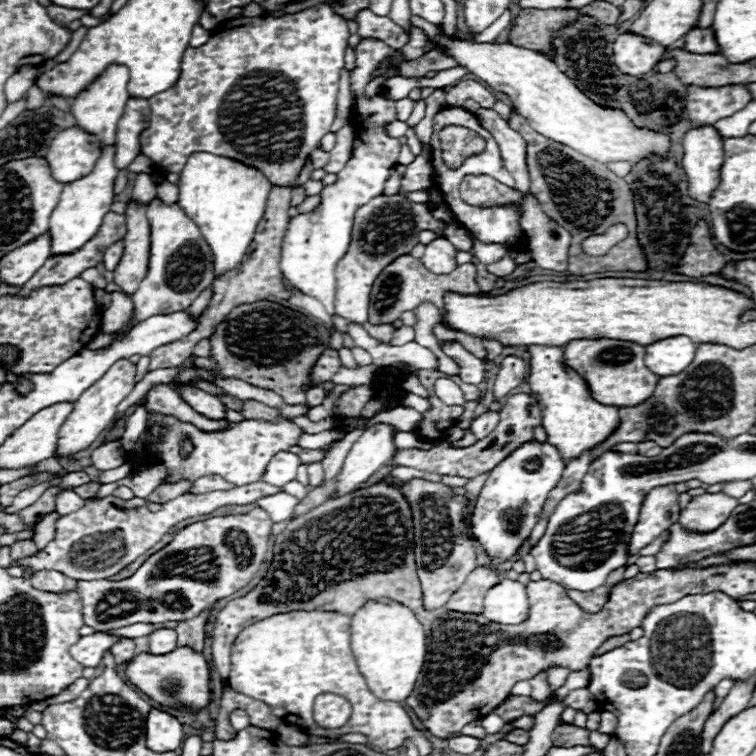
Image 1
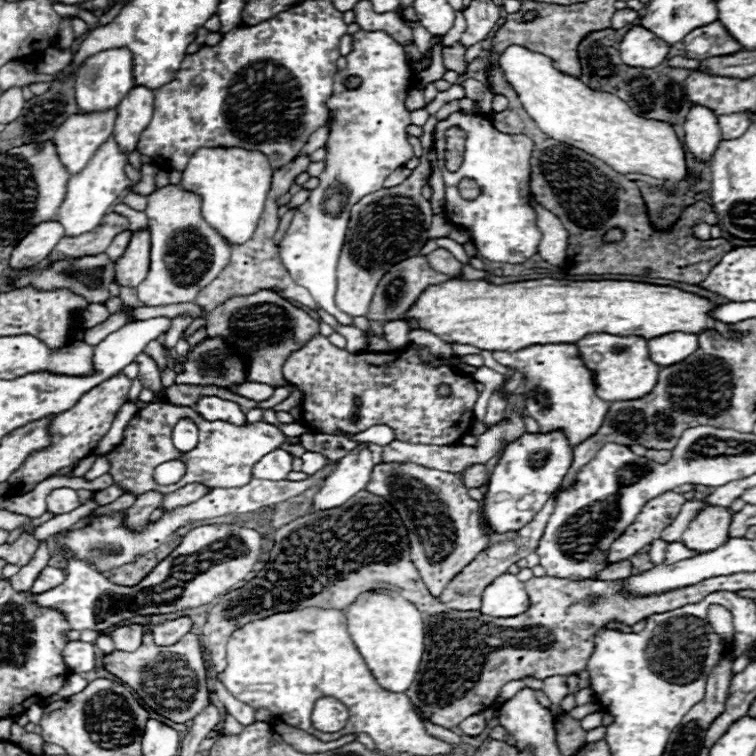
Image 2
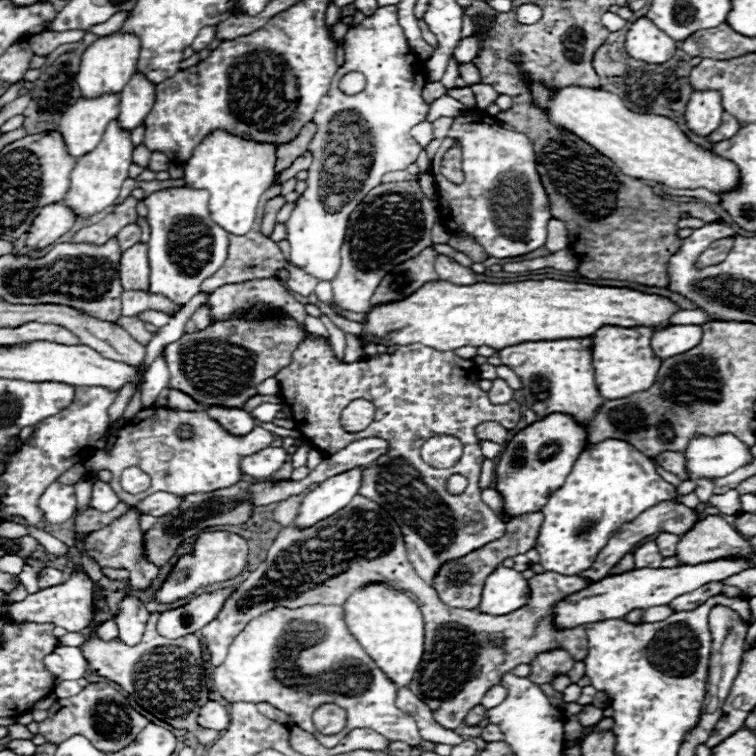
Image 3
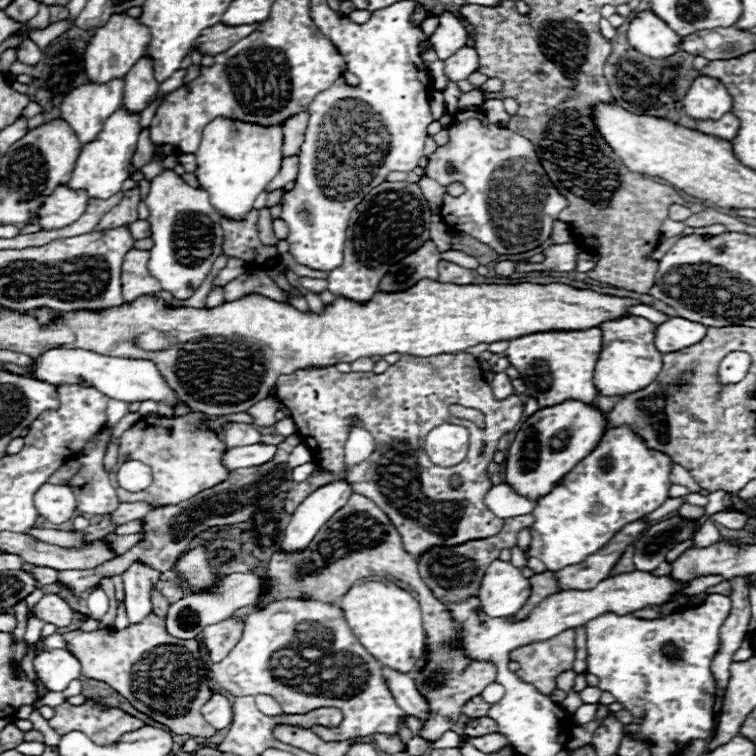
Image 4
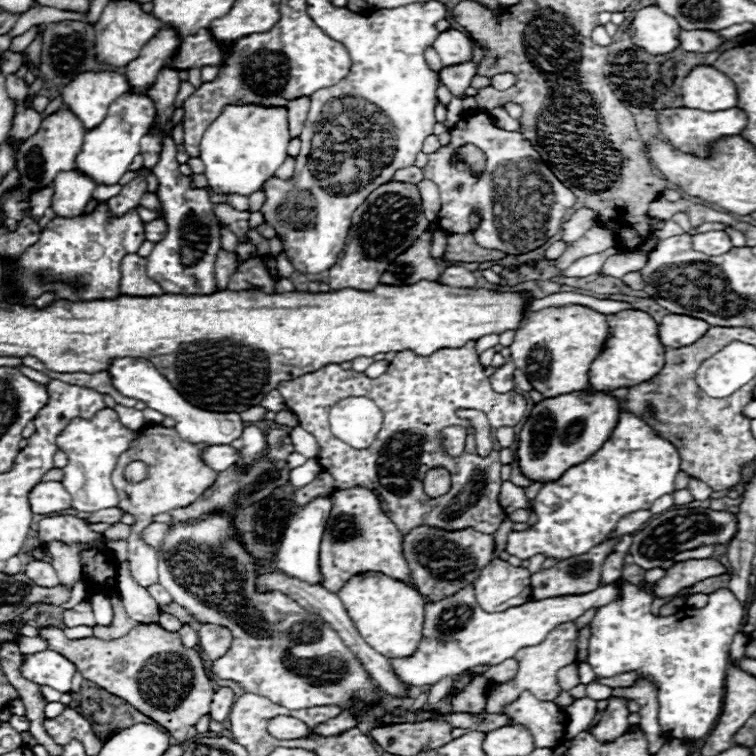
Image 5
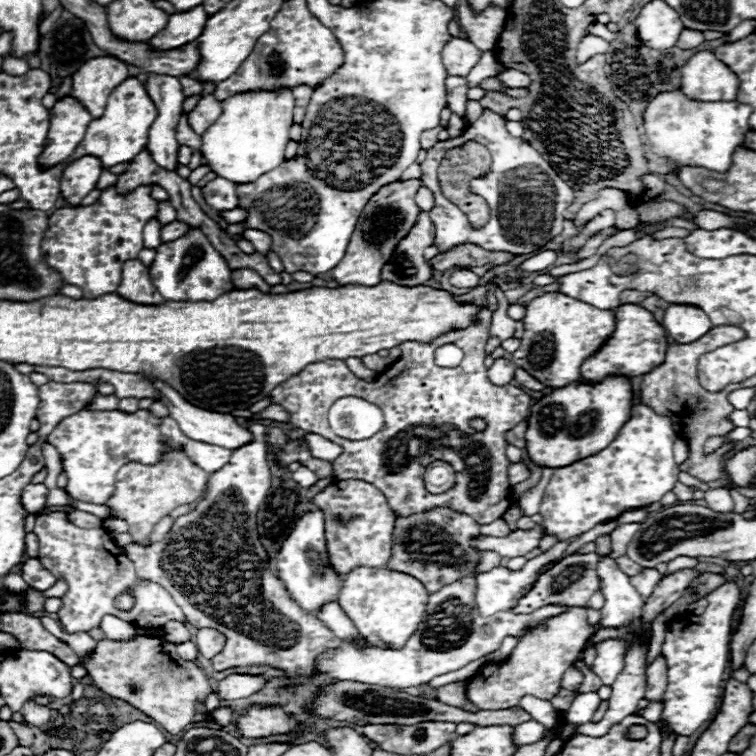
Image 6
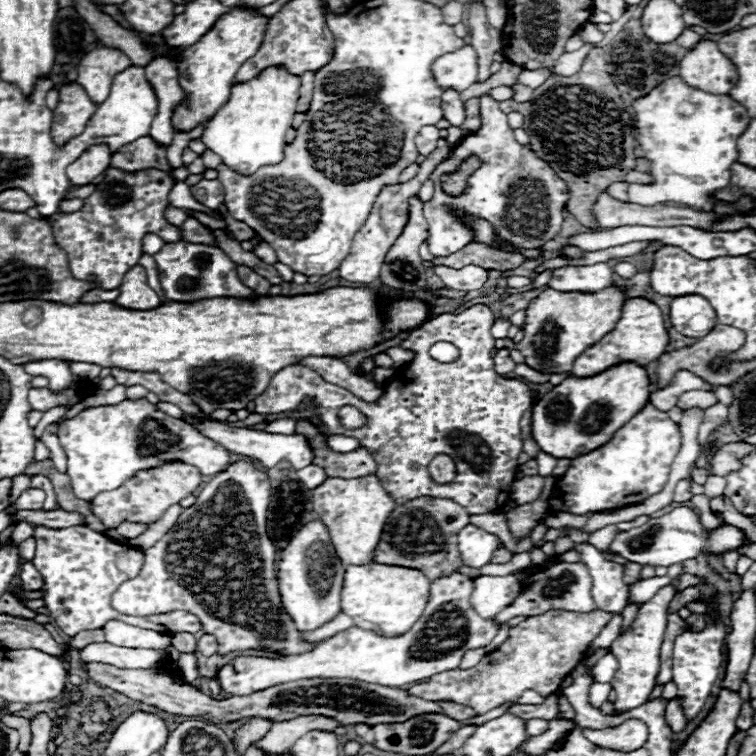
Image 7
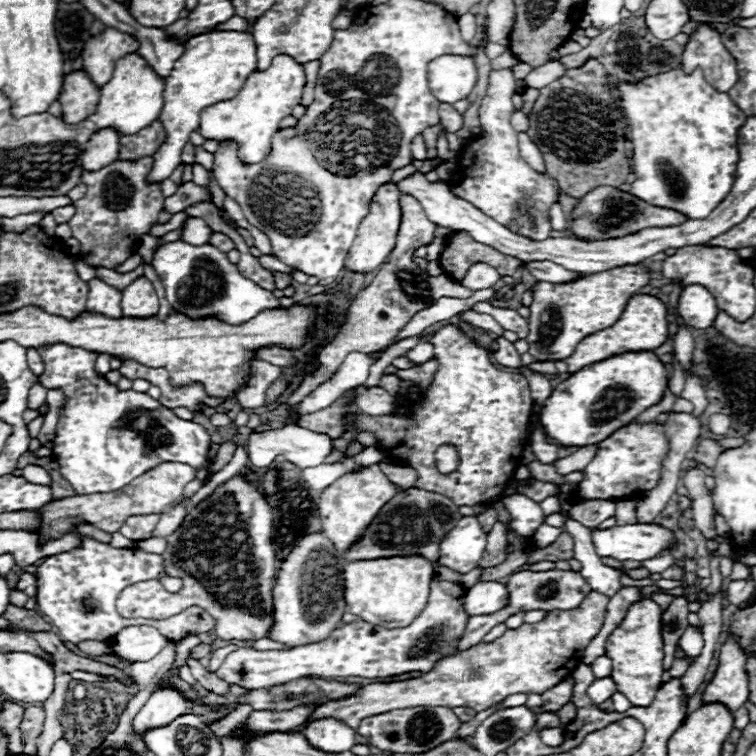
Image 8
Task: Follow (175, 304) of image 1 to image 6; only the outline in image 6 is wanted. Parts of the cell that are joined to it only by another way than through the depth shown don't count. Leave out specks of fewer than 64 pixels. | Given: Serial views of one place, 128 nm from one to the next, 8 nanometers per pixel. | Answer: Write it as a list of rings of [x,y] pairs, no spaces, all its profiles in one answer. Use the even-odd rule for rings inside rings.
[[[150,74],[150,78],[146,80],[146,92],[148,96],[152,98],[156,110],[158,110],[158,116],[150,128],[150,136],[148,136],[148,144],[146,148],[150,150],[152,154],[152,160],[156,164],[160,164],[162,168],[168,168],[168,170],[176,170],[178,168],[178,148],[180,144],[176,142],[176,126],[182,118],[182,102],[184,102],[184,92],[182,92],[182,86],[180,86],[180,80],[178,78],[172,78],[168,74]],[[188,228],[188,232],[174,242],[160,244],[156,248],[154,262],[150,264],[152,284],[166,300],[216,300],[224,292],[234,290],[230,280],[230,268],[218,250],[210,244],[208,236],[200,228]]]

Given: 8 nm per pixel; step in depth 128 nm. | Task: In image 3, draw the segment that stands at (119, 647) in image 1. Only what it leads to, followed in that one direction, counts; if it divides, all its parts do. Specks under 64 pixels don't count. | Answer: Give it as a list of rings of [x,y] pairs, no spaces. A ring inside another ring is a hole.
[[[136,596],[124,598],[120,602],[120,612],[116,616],[118,638],[124,640],[124,644],[140,642],[148,616],[150,616],[150,612],[142,606],[142,602]]]

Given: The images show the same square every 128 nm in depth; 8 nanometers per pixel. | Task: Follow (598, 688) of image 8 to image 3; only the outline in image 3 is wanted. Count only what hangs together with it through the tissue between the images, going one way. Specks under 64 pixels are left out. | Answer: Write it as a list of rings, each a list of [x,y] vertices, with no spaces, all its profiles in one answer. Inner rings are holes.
[[[590,704],[584,706],[584,710],[578,714],[578,720],[580,720],[582,726],[594,726],[594,724],[598,724],[602,718],[604,718],[604,710],[594,708],[594,706],[590,706]]]

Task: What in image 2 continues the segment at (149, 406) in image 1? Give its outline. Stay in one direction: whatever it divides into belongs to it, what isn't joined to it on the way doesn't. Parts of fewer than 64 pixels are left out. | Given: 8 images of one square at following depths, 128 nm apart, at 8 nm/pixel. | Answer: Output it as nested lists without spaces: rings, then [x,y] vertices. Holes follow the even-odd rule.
[[[148,354],[136,356],[136,362],[140,364],[140,380],[142,380],[142,386],[144,388],[152,388],[154,396],[158,396],[158,392],[162,390],[160,368],[156,366],[156,362]]]

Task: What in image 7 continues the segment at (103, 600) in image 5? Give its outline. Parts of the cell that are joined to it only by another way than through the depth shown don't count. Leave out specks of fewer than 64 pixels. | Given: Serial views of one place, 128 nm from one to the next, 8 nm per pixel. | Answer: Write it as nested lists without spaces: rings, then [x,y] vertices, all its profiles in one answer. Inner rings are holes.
[[[110,620],[108,624],[104,624],[104,636],[106,642],[114,644],[114,646],[122,646],[122,648],[157,648],[157,650],[165,650],[171,645],[171,637],[154,630],[144,630],[144,628],[136,628],[130,624],[124,624],[120,620]]]

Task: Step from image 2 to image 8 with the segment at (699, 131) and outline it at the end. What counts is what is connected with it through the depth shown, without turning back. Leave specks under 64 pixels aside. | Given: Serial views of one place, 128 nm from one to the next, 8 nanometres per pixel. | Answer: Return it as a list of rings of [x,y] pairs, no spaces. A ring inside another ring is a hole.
[[[700,24],[698,30],[690,36],[682,54],[680,68],[684,72],[694,72],[700,68],[704,72],[704,78],[718,92],[728,92],[738,80],[736,62],[724,48],[720,34],[706,24]]]

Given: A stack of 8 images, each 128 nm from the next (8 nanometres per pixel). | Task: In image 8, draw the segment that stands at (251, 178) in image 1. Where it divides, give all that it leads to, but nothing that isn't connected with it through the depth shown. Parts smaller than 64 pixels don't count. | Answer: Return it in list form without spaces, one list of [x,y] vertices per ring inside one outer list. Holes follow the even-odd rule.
[[[280,54],[266,70],[252,72],[252,76],[248,76],[248,80],[244,82],[244,88],[240,88],[240,92],[232,100],[206,108],[206,112],[202,112],[198,132],[206,140],[236,142],[238,158],[244,164],[258,164],[268,156],[272,136],[280,130],[280,120],[284,116],[290,116],[294,106],[300,104],[304,84],[304,66],[290,56]]]

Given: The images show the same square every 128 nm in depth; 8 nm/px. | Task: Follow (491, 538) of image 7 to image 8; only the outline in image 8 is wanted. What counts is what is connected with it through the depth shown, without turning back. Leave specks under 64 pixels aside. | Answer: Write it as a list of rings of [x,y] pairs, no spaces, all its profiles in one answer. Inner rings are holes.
[[[464,516],[440,544],[440,564],[456,572],[470,572],[476,568],[486,550],[486,534],[482,532],[476,516]]]

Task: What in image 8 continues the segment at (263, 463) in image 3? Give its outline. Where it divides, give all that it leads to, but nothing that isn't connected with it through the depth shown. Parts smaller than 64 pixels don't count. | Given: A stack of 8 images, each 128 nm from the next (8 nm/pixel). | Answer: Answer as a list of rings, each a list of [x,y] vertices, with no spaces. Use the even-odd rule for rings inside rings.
[[[54,344],[40,348],[40,356],[46,370],[38,376],[38,382],[44,388],[62,388],[66,394],[56,426],[54,458],[60,464],[60,474],[78,494],[116,492],[162,462],[182,462],[196,470],[208,468],[210,434],[206,428],[180,420],[146,392],[120,392],[108,384],[102,374],[94,372],[98,354]]]

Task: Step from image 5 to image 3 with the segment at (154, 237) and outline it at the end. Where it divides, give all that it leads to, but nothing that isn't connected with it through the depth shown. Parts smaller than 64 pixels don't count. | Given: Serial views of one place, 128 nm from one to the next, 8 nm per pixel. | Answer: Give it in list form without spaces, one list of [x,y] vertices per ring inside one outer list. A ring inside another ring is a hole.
[[[128,224],[118,232],[118,244],[120,250],[128,250],[130,246],[134,246],[136,242],[140,242],[140,228],[136,224]]]

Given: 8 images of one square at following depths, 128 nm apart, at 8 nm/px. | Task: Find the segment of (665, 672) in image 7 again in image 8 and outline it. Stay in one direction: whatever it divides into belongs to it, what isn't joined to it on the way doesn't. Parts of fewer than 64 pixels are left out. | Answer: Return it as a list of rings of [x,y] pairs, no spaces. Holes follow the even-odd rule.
[[[676,596],[674,602],[662,612],[662,638],[664,638],[664,670],[672,668],[674,650],[678,646],[678,638],[688,626],[688,600]]]

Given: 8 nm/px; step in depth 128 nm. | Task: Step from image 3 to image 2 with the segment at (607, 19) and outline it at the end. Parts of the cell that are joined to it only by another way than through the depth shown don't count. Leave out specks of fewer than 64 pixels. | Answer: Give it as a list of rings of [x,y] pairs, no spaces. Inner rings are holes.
[[[630,8],[618,10],[618,12],[612,16],[612,28],[614,28],[614,30],[624,28],[626,24],[632,24],[636,18],[638,18],[638,12],[636,12],[636,10],[630,10]]]

